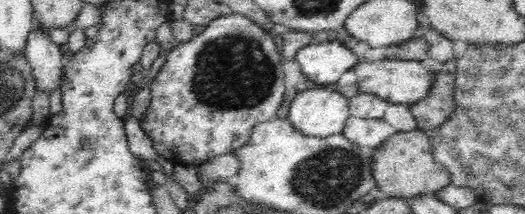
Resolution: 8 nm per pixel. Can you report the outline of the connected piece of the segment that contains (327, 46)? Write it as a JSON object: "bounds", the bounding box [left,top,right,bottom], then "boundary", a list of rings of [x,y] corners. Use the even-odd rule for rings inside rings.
{"bounds":[295,40,360,84],"boundary":[[[339,40],[311,42],[298,51],[295,60],[301,66],[302,73],[318,84],[336,83],[360,62],[352,50]]]}

